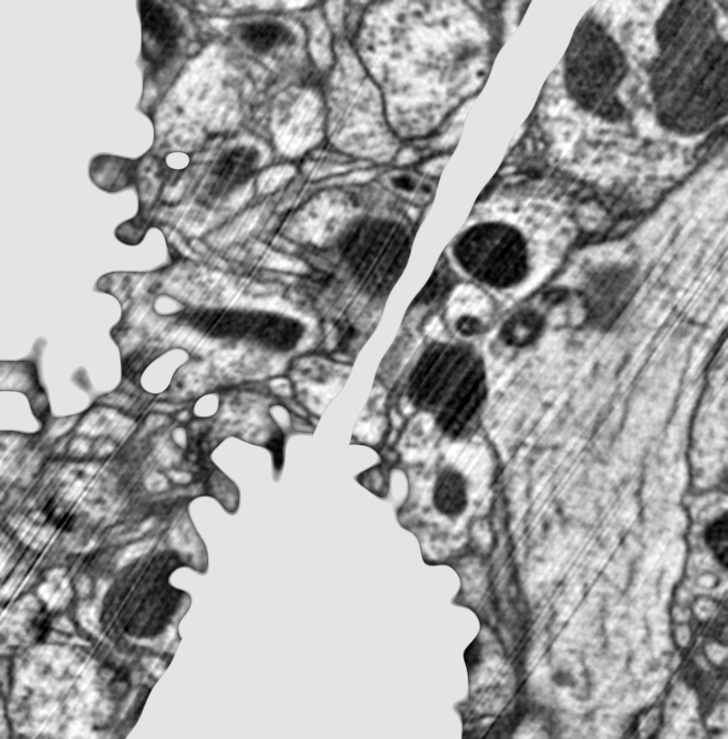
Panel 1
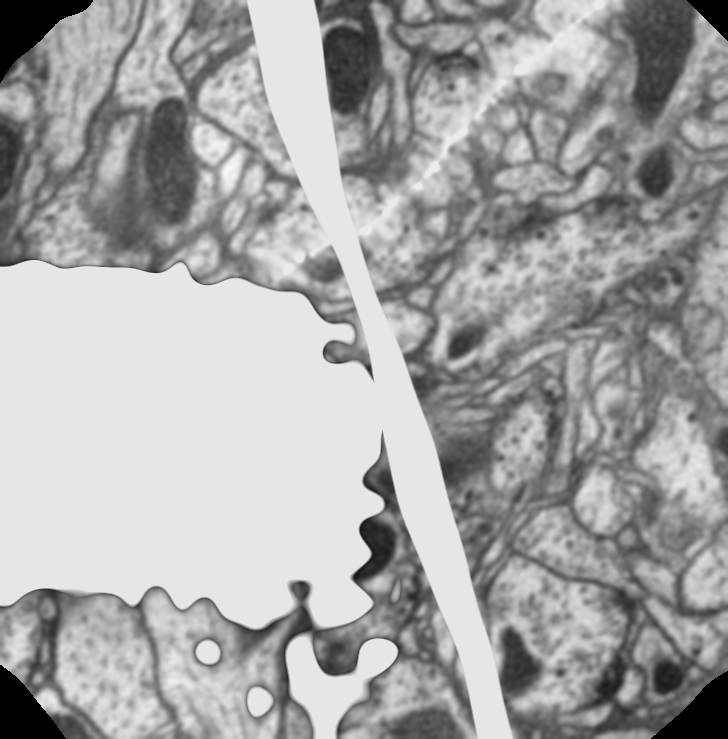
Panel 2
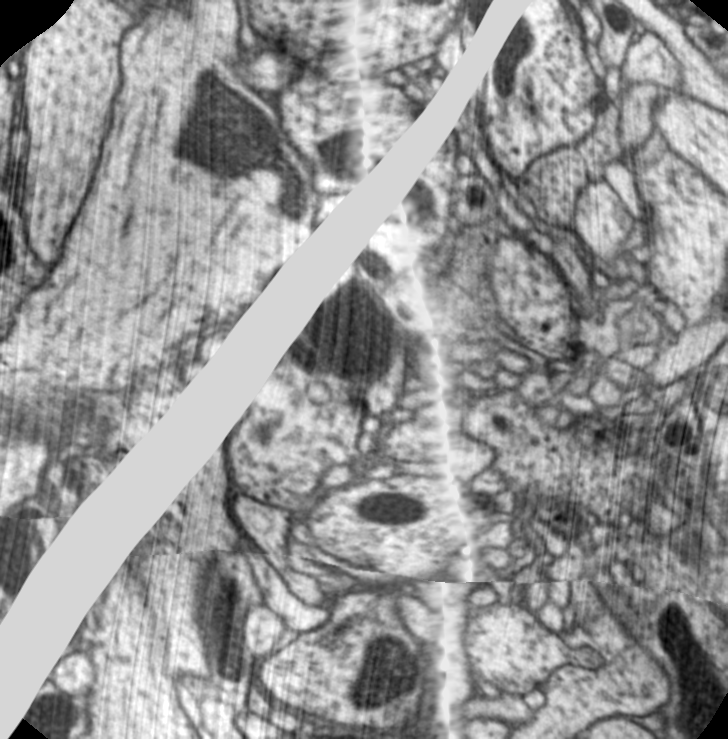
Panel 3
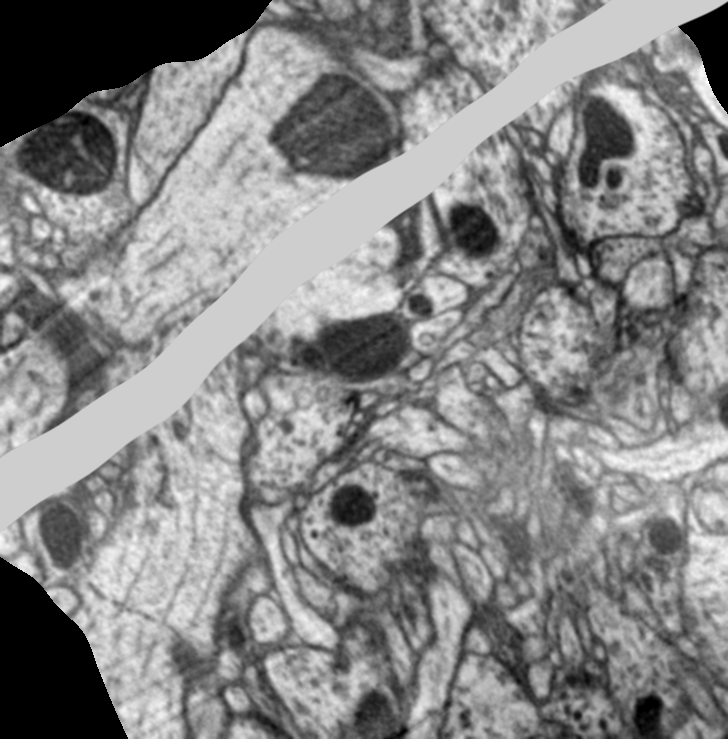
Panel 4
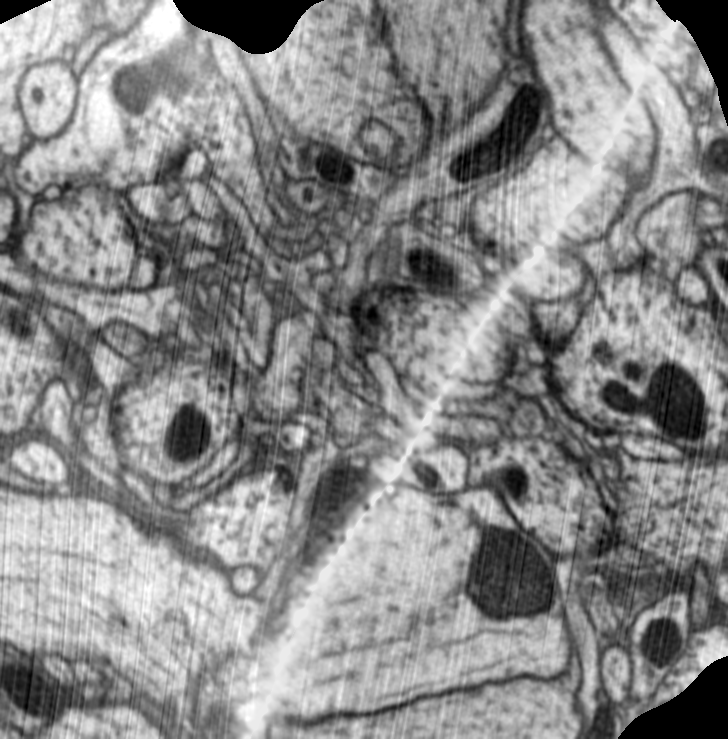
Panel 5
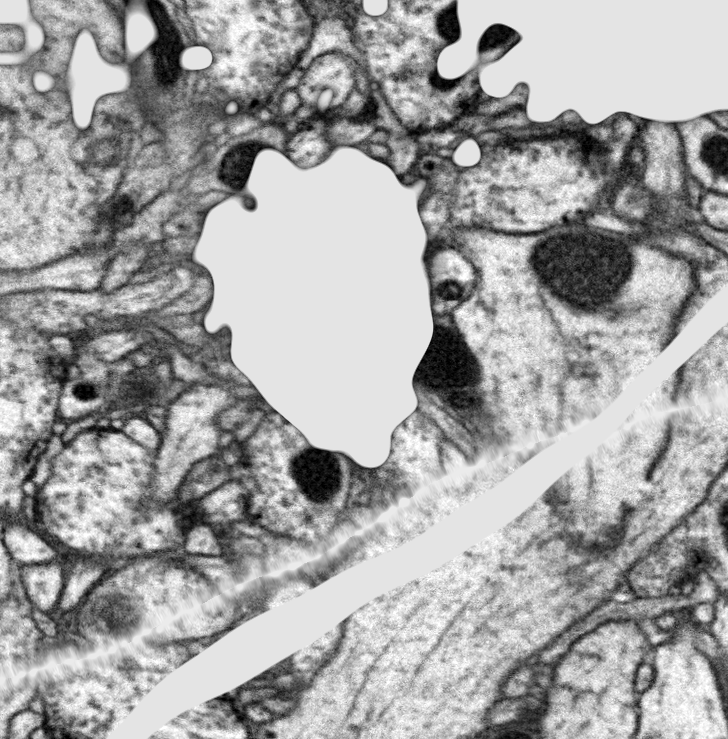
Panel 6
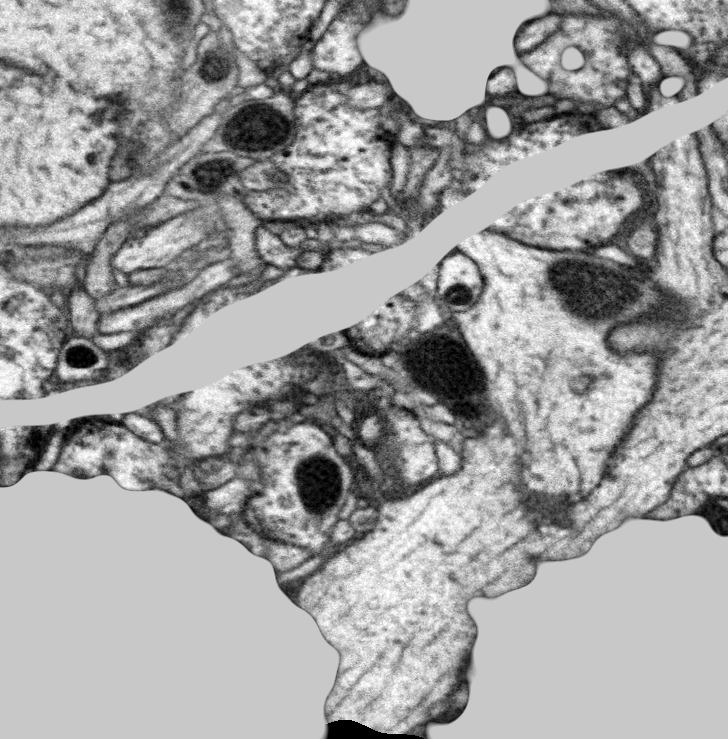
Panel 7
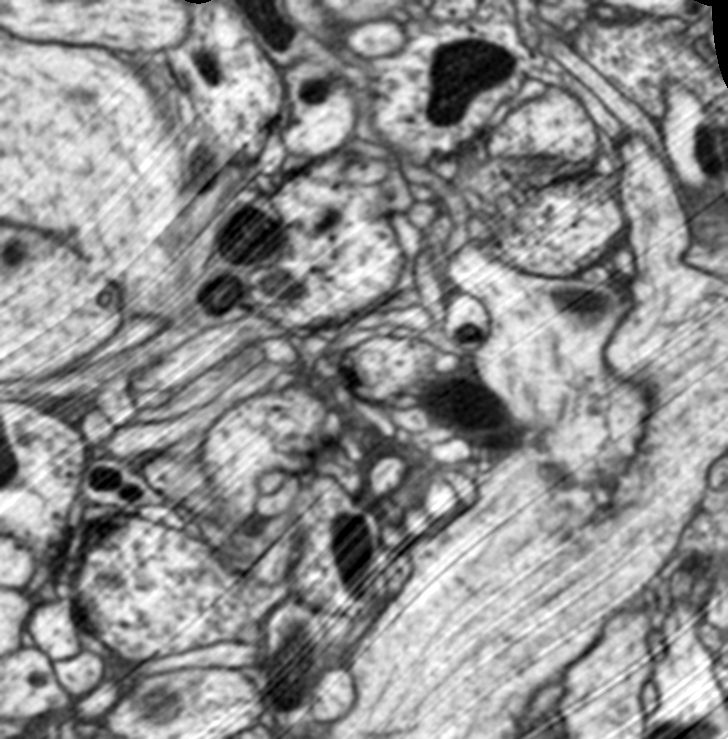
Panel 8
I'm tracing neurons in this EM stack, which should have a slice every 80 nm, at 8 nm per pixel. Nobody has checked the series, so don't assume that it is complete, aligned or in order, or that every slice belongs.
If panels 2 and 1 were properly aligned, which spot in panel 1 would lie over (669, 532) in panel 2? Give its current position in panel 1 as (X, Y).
(276, 47)

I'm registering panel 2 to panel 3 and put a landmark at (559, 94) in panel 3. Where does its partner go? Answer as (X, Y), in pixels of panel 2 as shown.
(577, 619)

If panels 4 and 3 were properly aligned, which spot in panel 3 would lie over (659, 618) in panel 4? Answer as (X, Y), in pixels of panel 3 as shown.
(683, 518)

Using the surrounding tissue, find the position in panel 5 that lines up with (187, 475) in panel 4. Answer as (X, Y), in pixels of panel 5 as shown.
(146, 611)

